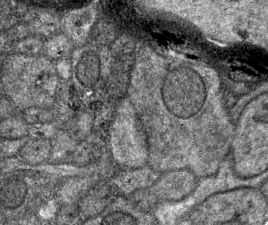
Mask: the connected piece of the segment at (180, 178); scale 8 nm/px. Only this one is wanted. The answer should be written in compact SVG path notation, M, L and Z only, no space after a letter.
M189 170L162 173L148 189L159 201L177 201L188 196L196 187L198 178Z

